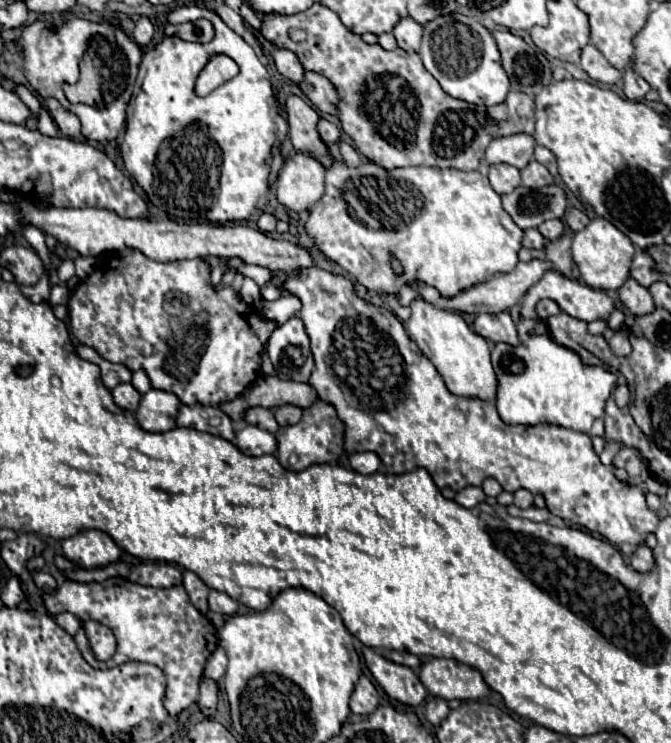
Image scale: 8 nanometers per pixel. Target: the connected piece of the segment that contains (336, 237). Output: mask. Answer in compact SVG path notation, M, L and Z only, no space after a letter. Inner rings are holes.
M334 160L332 166L326 172L326 194L322 196L320 202L316 202L310 208L310 216L306 220L304 226L306 234L310 238L314 238L314 244L320 248L320 252L330 258L332 262L340 264L344 270L348 270L350 274L356 276L356 280L366 286L368 290L376 292L378 296L386 298L388 294L400 294L400 290L404 286L412 286L412 282L424 282L426 286L436 288L440 294L444 294L444 298L452 298L452 294L460 294L460 290L468 290L468 286L476 286L476 282L484 282L484 278L492 278L492 274L506 274L508 270L516 268L518 262L518 250L520 250L520 242L522 242L522 228L518 228L514 224L514 220L506 214L506 210L500 204L500 196L492 190L490 182L486 176L482 176L480 172L472 170L472 172L462 172L462 170L448 170L448 168L426 168L426 166L412 166L412 168L396 168L392 170L392 174L388 170L384 170L382 166L376 166L374 162L366 162L362 166L350 168L346 162L338 162ZM392 258L396 258L402 264L402 272L396 274L396 270L392 270Z

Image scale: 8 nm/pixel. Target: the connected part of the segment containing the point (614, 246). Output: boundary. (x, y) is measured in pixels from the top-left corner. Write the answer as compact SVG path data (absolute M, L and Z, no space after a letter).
M594 218L590 224L574 234L572 258L578 264L582 278L588 286L600 290L618 290L630 276L630 264L634 258L634 244L626 234L612 226L604 218Z

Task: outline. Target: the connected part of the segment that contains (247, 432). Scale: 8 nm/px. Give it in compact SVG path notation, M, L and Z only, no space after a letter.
M244 426L236 432L236 446L246 456L264 456L276 454L276 438L274 434L258 428L258 426Z

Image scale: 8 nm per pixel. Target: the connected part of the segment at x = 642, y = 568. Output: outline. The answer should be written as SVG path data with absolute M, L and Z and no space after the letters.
M646 544L638 546L638 550L636 550L634 556L630 558L630 566L632 566L636 572L642 572L642 574L646 574L648 570L652 570L652 566L654 566L652 550L650 550Z

